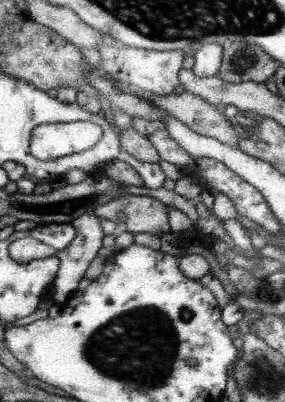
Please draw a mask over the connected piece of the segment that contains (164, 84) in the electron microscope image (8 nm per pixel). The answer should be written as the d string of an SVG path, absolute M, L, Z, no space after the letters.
M107 37L100 39L97 50L101 53L101 63L99 64L101 69L127 88L147 91L155 96L169 96L181 85L181 82L179 82L179 71L183 67L186 51L137 49L137 47L129 47L116 40L111 42Z

